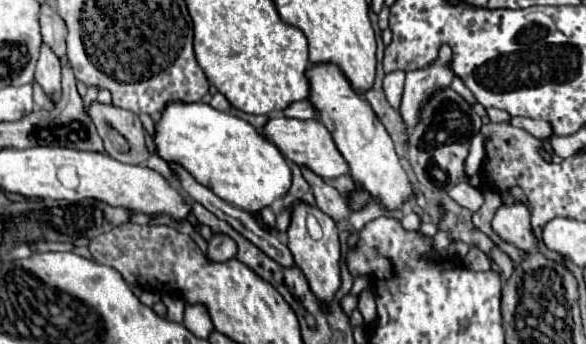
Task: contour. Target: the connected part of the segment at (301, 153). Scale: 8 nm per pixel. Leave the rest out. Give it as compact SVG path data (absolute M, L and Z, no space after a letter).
M274 116L264 124L260 132L278 146L278 150L284 154L286 160L298 166L306 166L308 170L314 170L314 174L318 174L320 178L332 180L348 172L348 164L338 152L330 132L318 120L296 120L296 118L286 118L286 116Z

